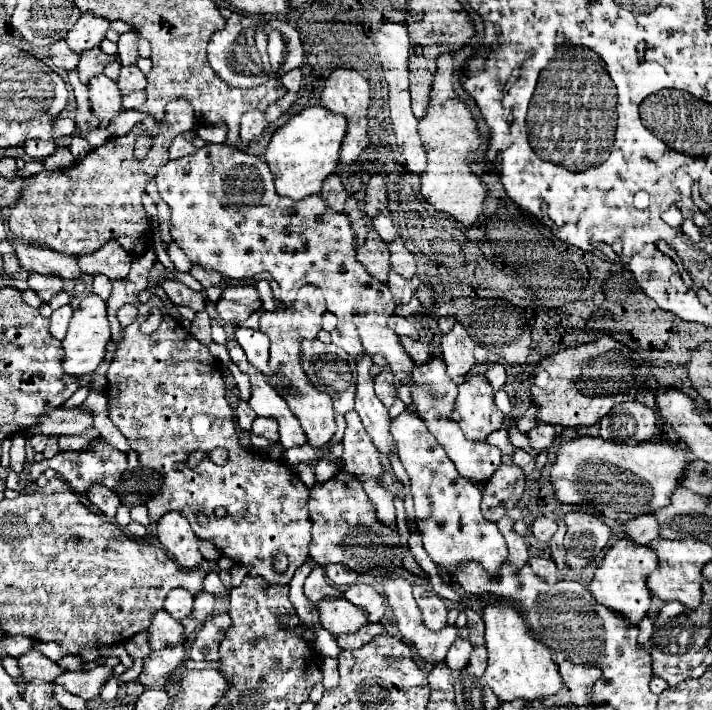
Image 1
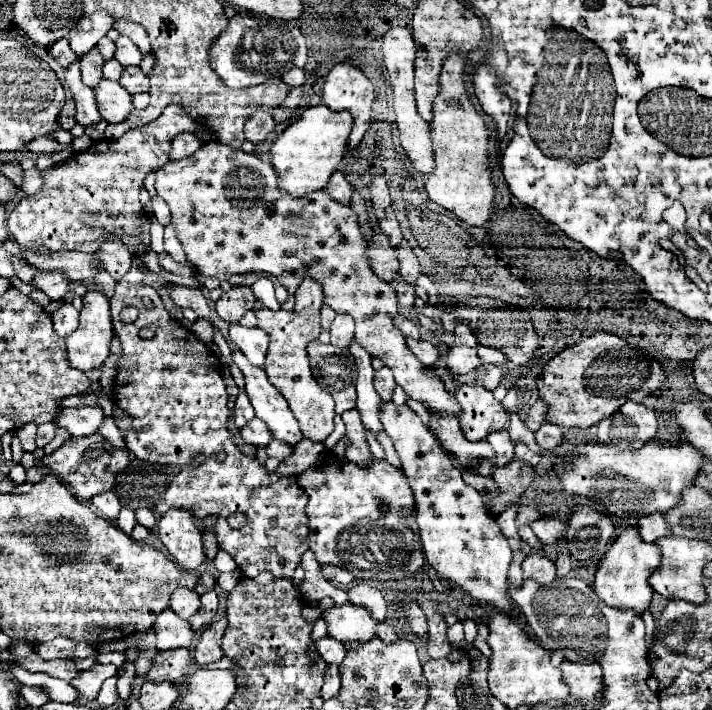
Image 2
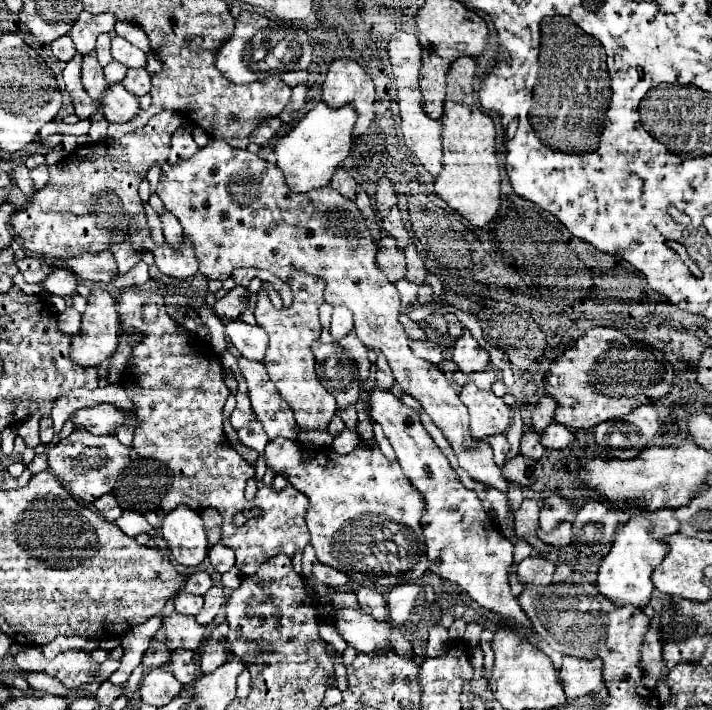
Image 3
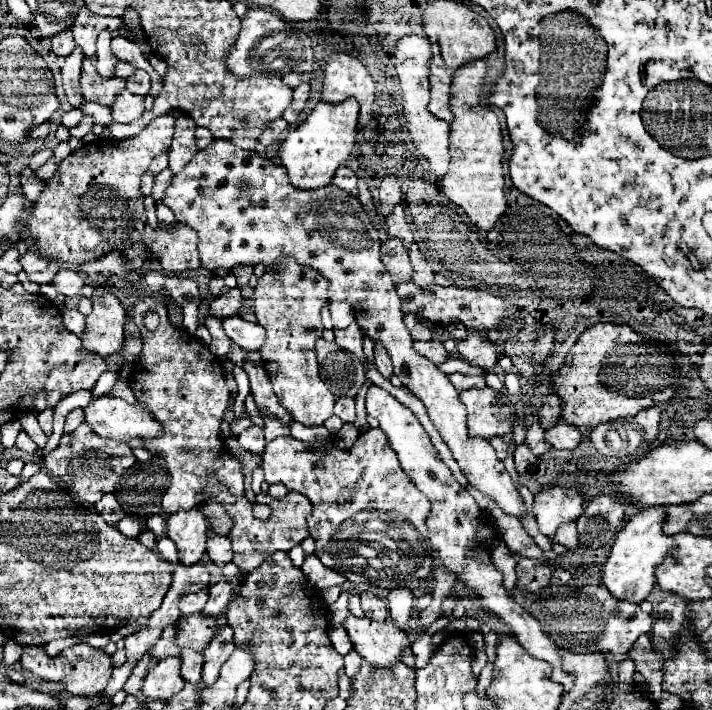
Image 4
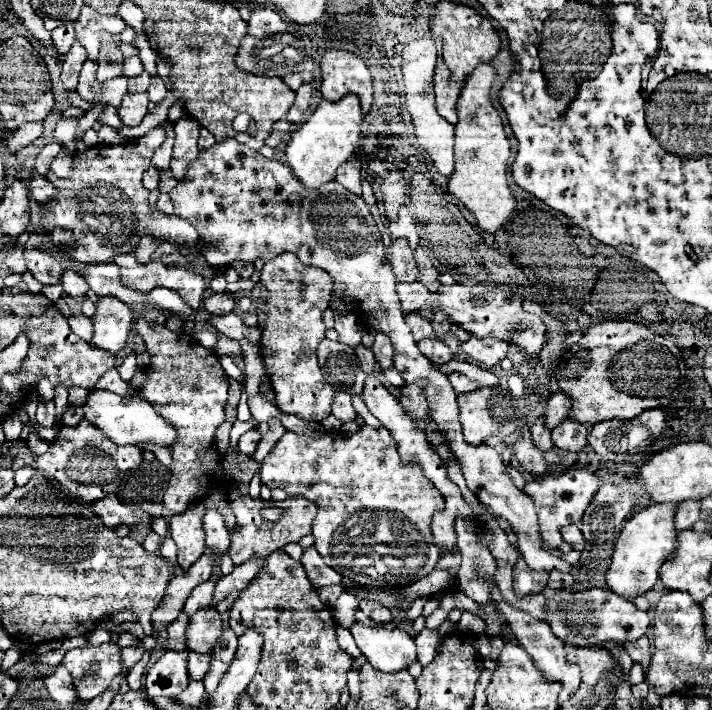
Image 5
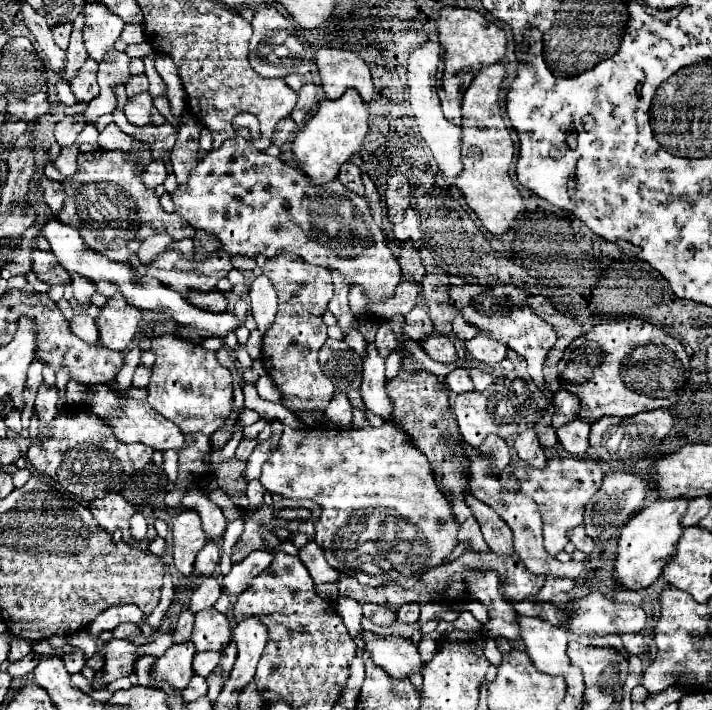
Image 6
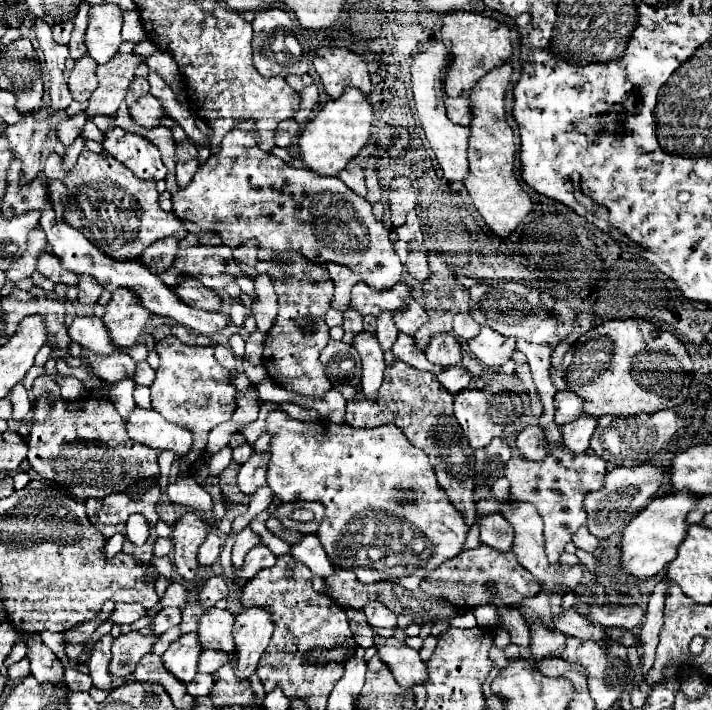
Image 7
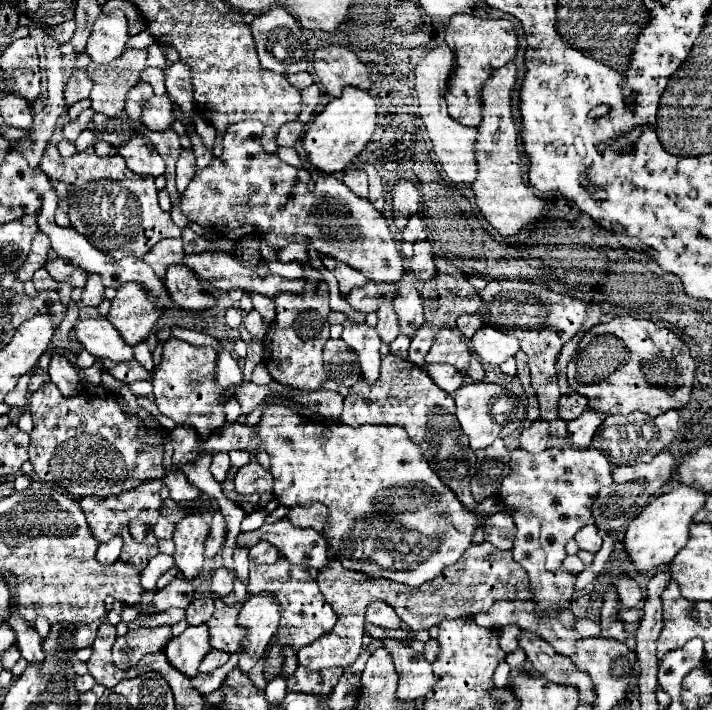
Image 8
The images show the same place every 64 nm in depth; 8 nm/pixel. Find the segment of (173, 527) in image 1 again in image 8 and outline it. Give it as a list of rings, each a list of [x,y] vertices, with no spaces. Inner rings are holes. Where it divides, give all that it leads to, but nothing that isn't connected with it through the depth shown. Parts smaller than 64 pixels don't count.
[[[188,514],[174,528],[174,560],[186,580],[196,578],[204,564],[204,540],[208,532],[210,526],[202,514]]]

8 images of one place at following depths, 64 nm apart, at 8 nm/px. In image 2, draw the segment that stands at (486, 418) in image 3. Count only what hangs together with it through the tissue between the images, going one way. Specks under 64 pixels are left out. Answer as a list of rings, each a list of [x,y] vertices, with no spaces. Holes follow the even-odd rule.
[[[482,382],[462,384],[456,400],[460,404],[460,426],[470,442],[484,440],[490,432],[502,430],[510,418]]]

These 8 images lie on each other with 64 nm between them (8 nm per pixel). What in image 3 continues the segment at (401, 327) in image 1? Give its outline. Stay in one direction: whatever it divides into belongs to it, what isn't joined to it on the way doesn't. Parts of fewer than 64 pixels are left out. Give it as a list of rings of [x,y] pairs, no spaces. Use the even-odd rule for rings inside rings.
[[[402,316],[400,322],[404,324],[408,338],[416,338],[416,340],[424,340],[424,338],[426,338],[426,334],[424,334],[424,330],[422,330],[422,326],[420,326],[418,322],[412,322],[412,320],[406,318],[406,316]]]

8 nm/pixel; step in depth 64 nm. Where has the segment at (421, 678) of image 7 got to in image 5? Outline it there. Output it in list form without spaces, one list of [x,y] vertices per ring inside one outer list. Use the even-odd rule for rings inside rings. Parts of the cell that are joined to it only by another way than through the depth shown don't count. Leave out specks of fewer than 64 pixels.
[[[354,622],[352,636],[360,654],[382,672],[398,672],[416,662],[414,638],[402,628],[388,630],[382,626],[364,626]]]

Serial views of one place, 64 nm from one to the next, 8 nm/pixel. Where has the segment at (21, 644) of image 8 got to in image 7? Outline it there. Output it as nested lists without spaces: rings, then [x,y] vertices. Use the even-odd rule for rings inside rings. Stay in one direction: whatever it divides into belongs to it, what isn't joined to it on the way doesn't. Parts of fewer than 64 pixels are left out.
[[[22,636],[28,644],[28,658],[32,664],[32,676],[38,682],[48,682],[54,686],[64,686],[64,664],[58,660],[58,656],[42,644],[40,636]]]

